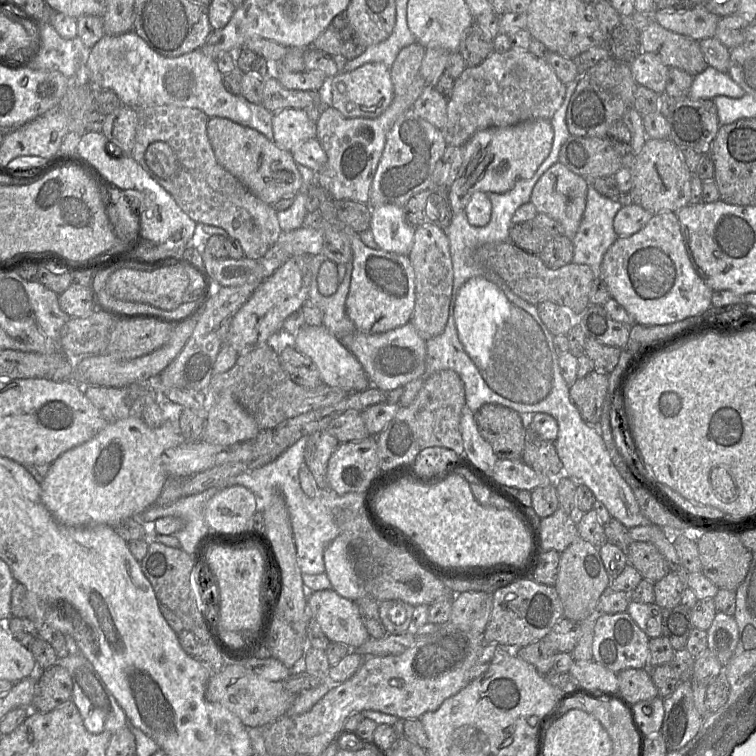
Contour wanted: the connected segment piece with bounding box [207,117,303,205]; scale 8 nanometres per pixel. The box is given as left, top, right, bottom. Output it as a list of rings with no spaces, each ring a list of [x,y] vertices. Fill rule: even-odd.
[[[211,117],[207,123],[207,134],[219,164],[263,202],[273,205],[285,196],[296,195],[301,189],[303,178],[291,152],[277,146],[257,130],[227,118]]]

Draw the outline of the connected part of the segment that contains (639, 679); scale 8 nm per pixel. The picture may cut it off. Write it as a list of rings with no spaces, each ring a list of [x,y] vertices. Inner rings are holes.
[[[629,668],[618,673],[619,690],[634,704],[658,697],[649,669]]]

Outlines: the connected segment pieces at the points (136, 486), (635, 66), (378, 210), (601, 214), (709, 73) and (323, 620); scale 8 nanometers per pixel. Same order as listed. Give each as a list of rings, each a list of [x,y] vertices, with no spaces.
[[[141,418],[109,422],[91,440],[64,452],[51,463],[40,483],[41,501],[58,522],[71,527],[98,524],[116,526],[126,519],[138,518],[156,504],[168,479],[162,465],[162,454],[183,443],[185,438],[177,421],[165,421],[159,427],[150,427]]]
[[[643,51],[630,63],[630,68],[638,85],[645,86],[659,94],[665,92],[669,67],[657,55]]]
[[[392,204],[372,208],[370,230],[379,249],[409,255],[415,227],[407,221],[404,208]]]
[[[589,185],[586,208],[573,238],[572,262],[589,266],[595,277],[599,276],[605,253],[619,238],[613,222],[620,209],[617,199],[602,196]]]
[[[708,66],[700,74],[694,76],[688,97],[692,99],[710,98],[724,95],[741,98],[746,94],[727,72],[721,72]]]
[[[333,589],[309,592],[307,605],[310,617],[318,623],[330,642],[339,642],[350,648],[358,648],[370,637],[362,622],[356,601],[340,596]]]

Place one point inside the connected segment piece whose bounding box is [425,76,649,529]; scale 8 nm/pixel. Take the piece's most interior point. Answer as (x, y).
(496, 342)

